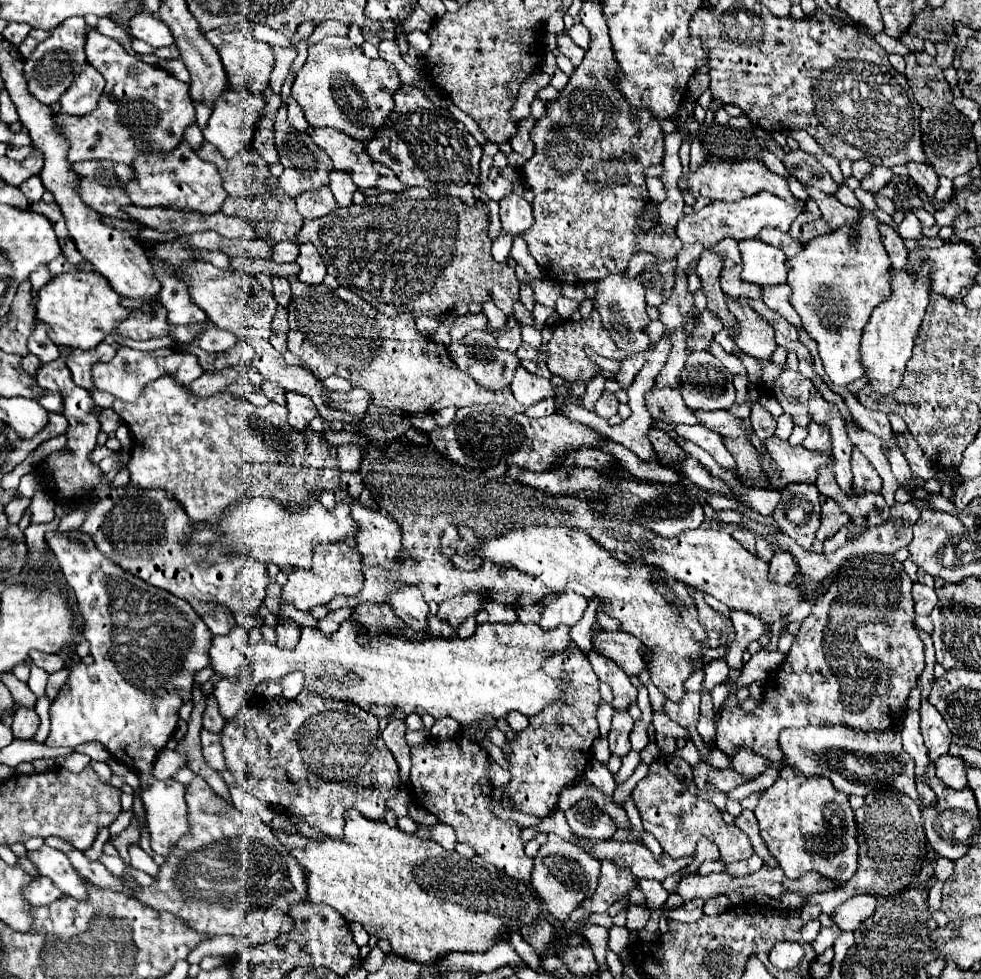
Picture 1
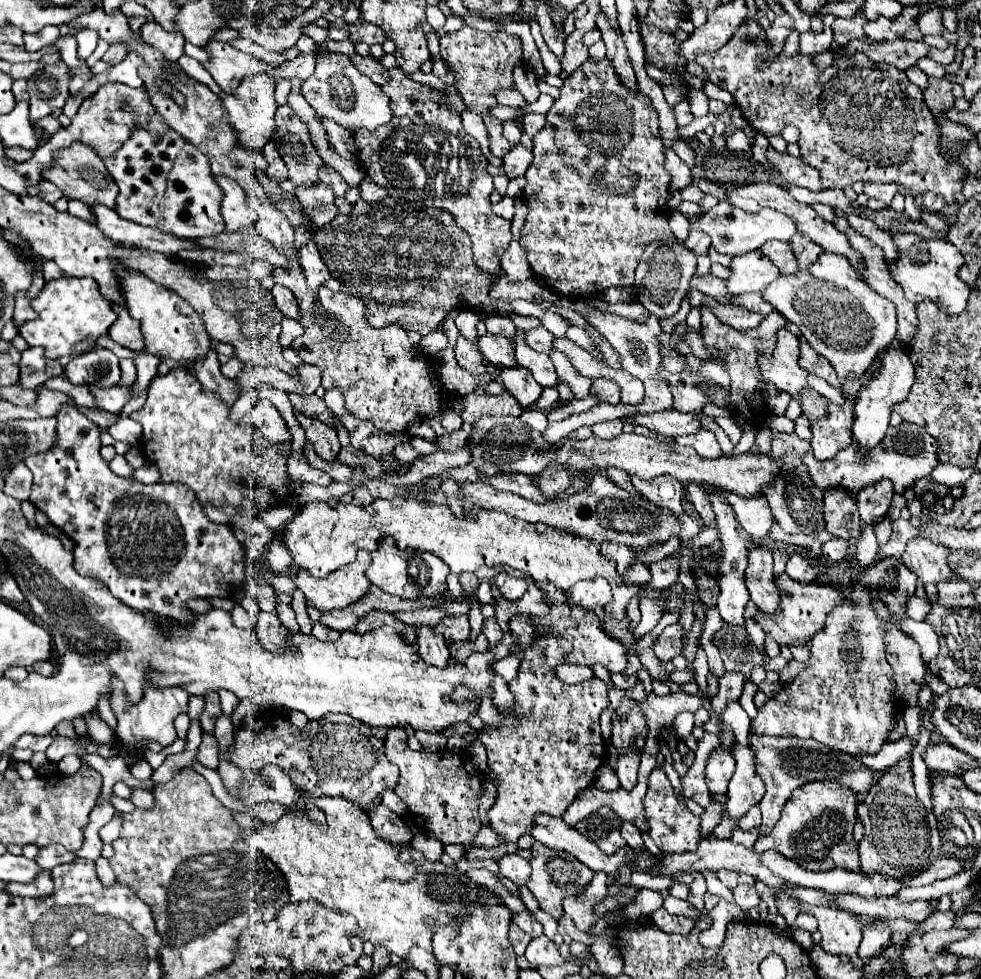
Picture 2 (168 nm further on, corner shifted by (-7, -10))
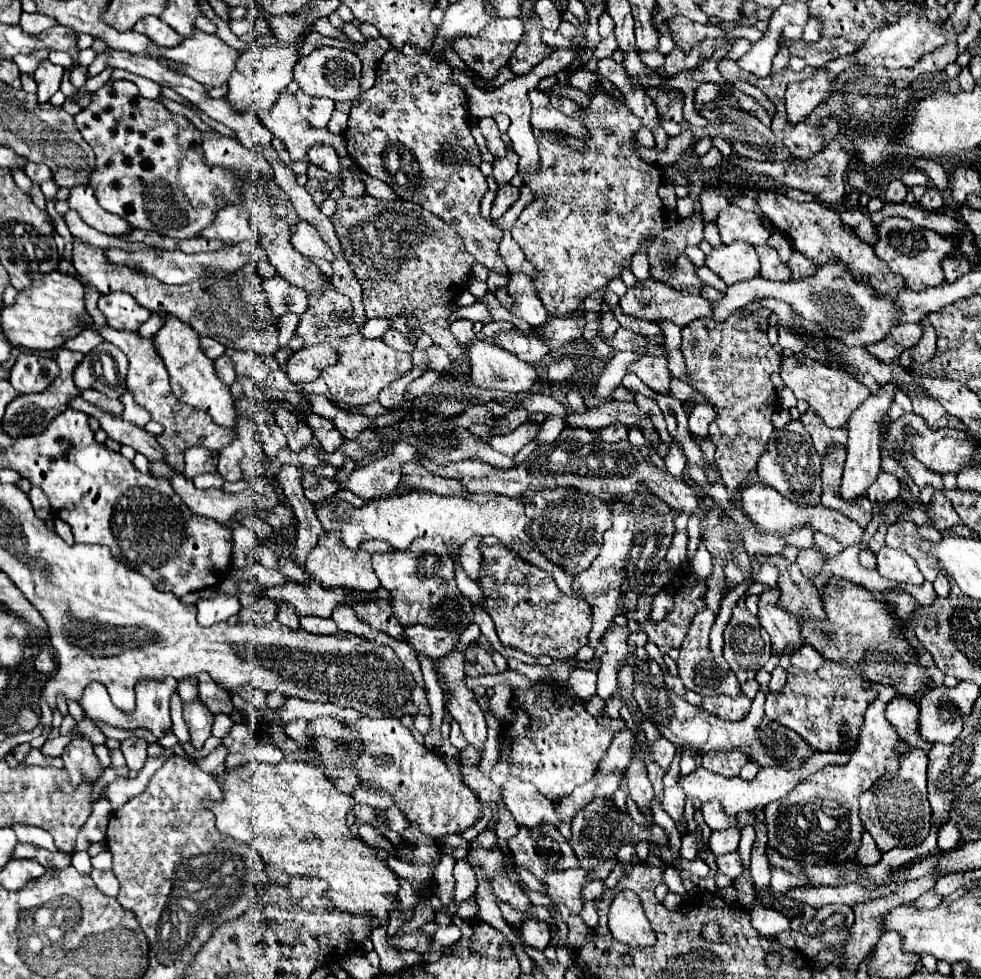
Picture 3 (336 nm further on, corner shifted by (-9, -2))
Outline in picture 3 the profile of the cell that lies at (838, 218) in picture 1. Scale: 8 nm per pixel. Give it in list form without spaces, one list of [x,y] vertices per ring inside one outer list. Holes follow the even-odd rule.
[[[926,317],[922,319],[922,325],[924,325],[924,335],[922,335],[920,343],[916,347],[906,349],[900,355],[900,365],[904,369],[914,369],[914,367],[918,367],[922,363],[928,363],[934,357],[934,351],[936,351],[936,333],[934,333],[934,329],[932,329],[932,325],[928,323]]]

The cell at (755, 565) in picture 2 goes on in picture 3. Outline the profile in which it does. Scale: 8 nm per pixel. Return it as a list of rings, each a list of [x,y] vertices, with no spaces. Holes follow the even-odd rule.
[[[778,587],[760,595],[758,619],[760,619],[760,625],[770,635],[772,655],[780,657],[786,651],[798,651],[804,645],[804,639],[800,635],[800,625],[794,619],[794,615],[776,605],[778,597],[780,597]]]

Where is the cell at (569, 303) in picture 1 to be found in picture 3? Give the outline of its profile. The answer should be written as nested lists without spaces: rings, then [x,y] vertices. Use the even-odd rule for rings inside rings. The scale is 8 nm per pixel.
[[[524,423],[524,425],[520,425],[516,431],[512,431],[512,433],[508,433],[508,435],[496,435],[496,437],[490,441],[490,445],[492,445],[494,449],[500,449],[500,451],[502,451],[504,455],[508,455],[508,457],[514,457],[514,455],[520,451],[520,447],[526,445],[532,435],[536,435],[536,431],[538,431],[538,425],[528,425],[528,423]]]

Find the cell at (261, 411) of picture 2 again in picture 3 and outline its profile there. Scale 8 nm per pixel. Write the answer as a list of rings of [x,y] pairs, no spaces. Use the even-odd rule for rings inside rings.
[[[278,407],[276,409],[276,423],[282,427],[286,439],[288,439],[288,449],[294,453],[304,451],[306,447],[310,447],[314,435],[310,431],[310,427],[306,427],[304,421],[298,421],[288,409]]]

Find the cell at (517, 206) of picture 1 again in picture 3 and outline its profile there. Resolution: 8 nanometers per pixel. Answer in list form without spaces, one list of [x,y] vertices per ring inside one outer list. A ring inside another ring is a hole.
[[[512,273],[510,285],[508,285],[508,295],[514,301],[510,313],[514,317],[526,321],[530,327],[540,327],[548,319],[548,313],[542,307],[542,301],[538,299],[538,295],[532,287],[532,279],[528,275]]]

